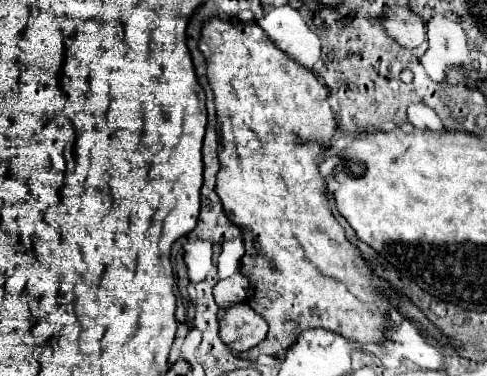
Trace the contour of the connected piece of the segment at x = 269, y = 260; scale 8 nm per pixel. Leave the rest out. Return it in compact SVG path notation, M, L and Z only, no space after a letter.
M209 17L201 27L199 49L207 63L207 79L215 93L217 107L219 173L215 191L223 203L225 215L241 229L245 241L241 267L251 285L245 303L269 323L267 337L251 351L239 353L239 357L255 359L259 351L275 357L285 353L293 337L285 333L287 321L294 321L302 331L309 327L325 327L359 345L379 343L389 317L377 309L375 297L385 299L385 289L375 289L369 281L377 281L379 287L385 287L385 283L373 275L361 259L361 253L347 241L341 225L337 225L329 199L323 193L325 181L319 177L319 165L315 163L315 157L325 151L321 143L331 139L337 125L335 113L327 103L325 85L319 83L311 69L277 49L257 23Z

